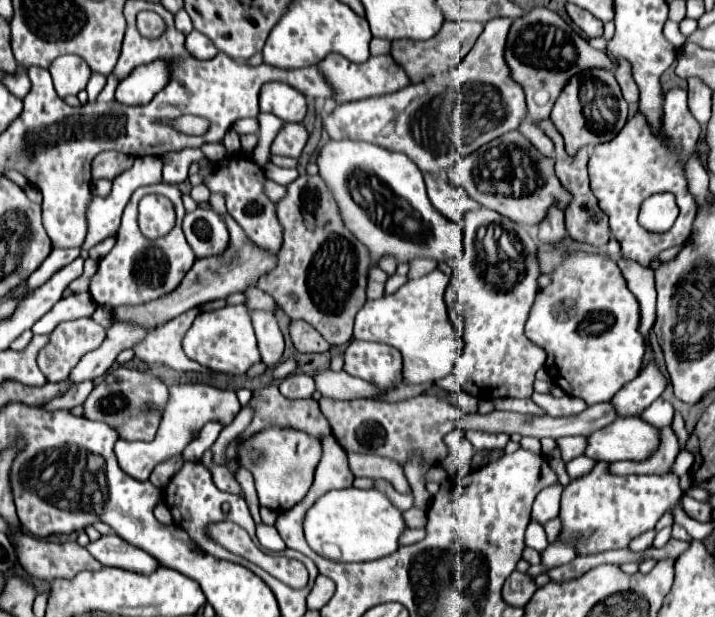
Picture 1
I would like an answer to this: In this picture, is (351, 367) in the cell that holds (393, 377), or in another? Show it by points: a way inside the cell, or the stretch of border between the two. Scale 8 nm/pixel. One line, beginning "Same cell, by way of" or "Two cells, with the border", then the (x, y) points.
Same cell, by way of (372, 369), (358, 363)

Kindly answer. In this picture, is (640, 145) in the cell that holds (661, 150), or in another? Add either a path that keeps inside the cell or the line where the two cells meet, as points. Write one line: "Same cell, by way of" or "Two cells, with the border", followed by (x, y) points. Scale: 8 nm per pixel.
Same cell, by way of (650, 145)

